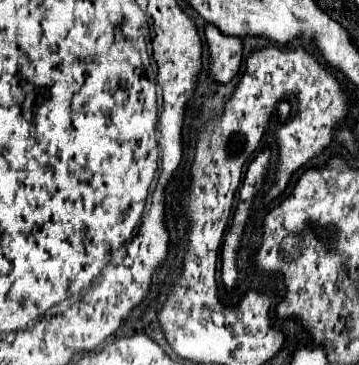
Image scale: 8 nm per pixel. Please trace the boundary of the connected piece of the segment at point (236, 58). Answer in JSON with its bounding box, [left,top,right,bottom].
[205,25,243,83]

